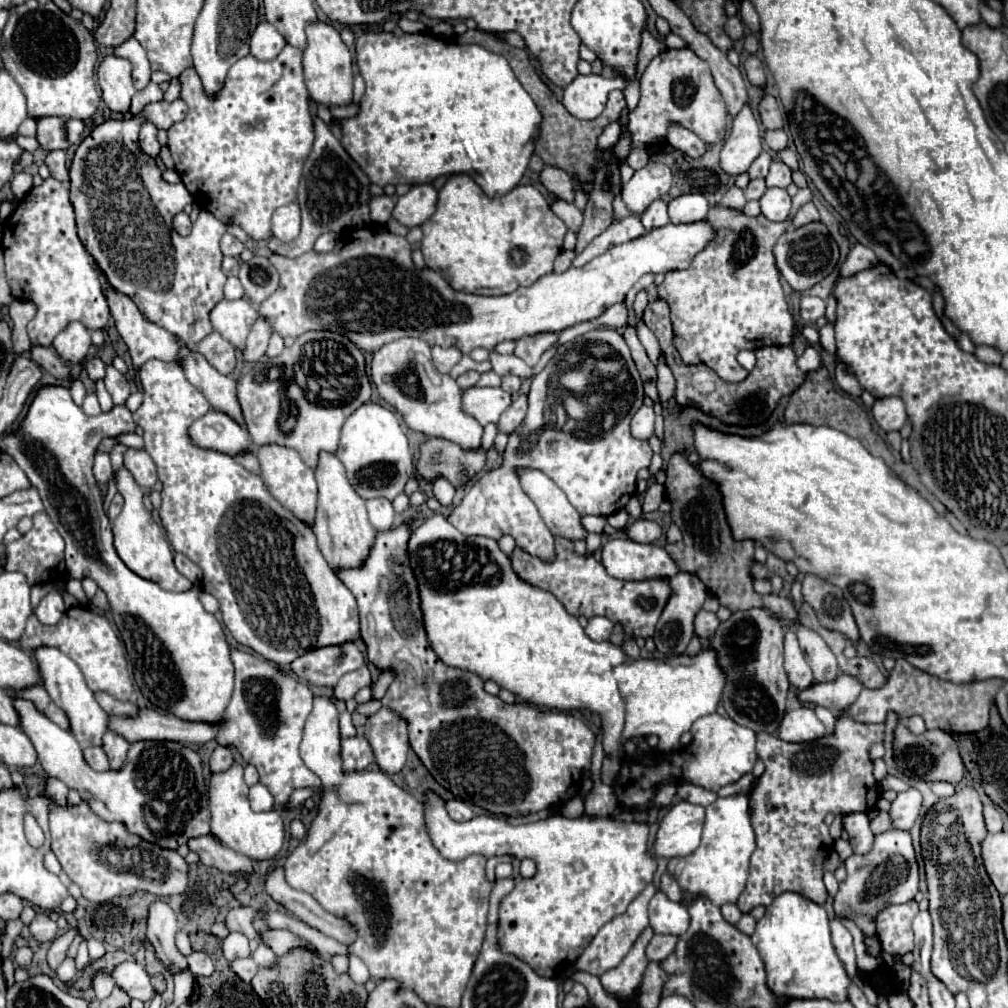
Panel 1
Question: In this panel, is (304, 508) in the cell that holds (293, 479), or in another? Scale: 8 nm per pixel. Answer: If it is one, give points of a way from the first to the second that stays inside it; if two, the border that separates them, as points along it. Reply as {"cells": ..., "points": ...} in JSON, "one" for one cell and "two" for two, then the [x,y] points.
{"cells":"one","points":[[295,494]]}

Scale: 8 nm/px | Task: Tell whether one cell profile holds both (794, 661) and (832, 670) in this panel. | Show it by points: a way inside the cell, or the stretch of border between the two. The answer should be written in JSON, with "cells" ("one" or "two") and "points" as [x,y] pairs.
{"cells":"two","points":[[796,625],[796,635],[802,653],[805,655],[807,664],[809,664],[809,666],[811,667],[814,683]]}

